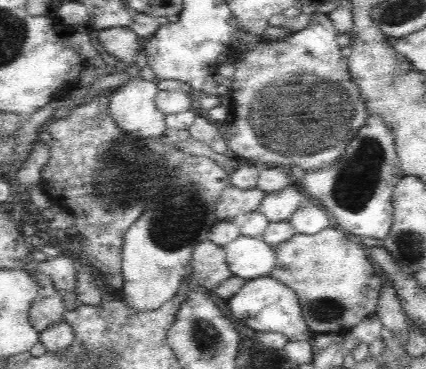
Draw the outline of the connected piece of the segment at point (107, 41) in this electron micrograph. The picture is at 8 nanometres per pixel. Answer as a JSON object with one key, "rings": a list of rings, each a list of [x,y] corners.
{"rings":[[[112,27],[109,29],[100,30],[98,39],[104,49],[116,57],[118,61],[126,61],[120,67],[127,68],[133,64],[130,61],[135,60],[135,56],[141,50],[141,45],[138,42],[138,36],[130,29],[130,27]]]}

